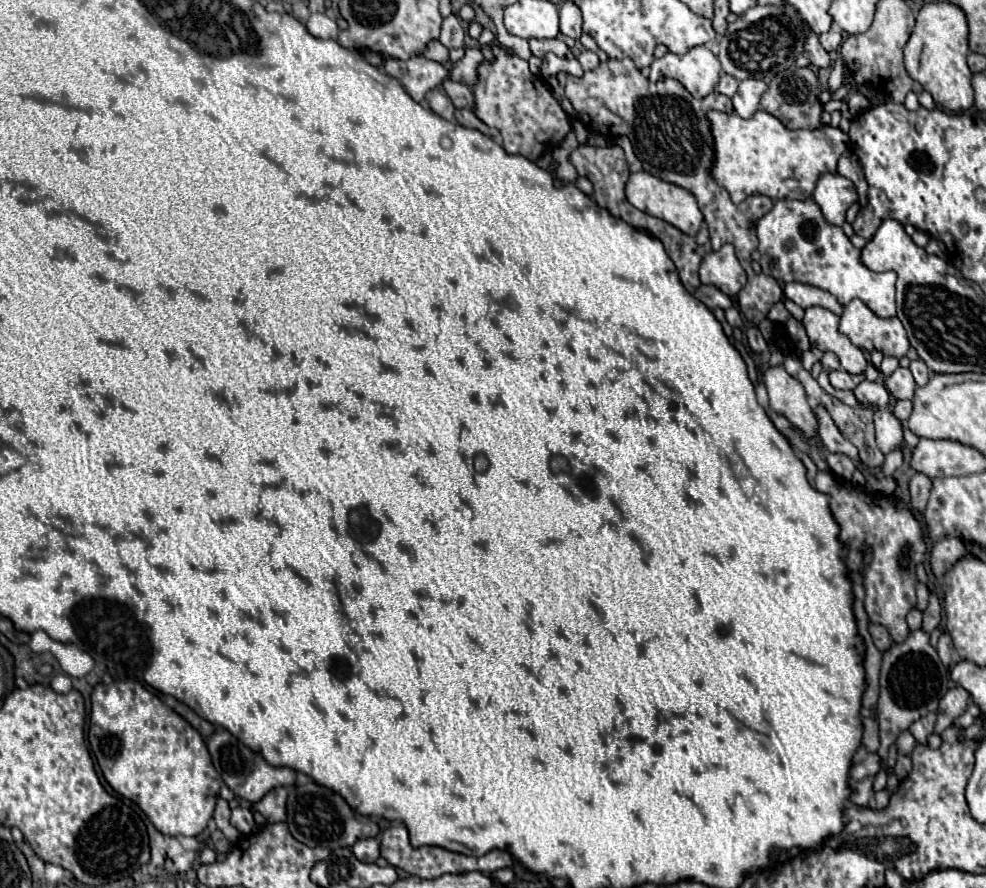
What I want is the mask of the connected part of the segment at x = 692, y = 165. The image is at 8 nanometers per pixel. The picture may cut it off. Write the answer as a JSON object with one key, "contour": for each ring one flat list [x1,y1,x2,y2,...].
{"contour":[[631,58,607,60,597,70,585,72,585,76,581,78,567,76,565,96,573,104,577,116,587,122,587,128,591,132,599,132,605,138,627,136,645,172,657,176,659,180,671,182,697,198,699,210,709,224,713,250,719,250,725,242,735,244,737,258,747,272,747,284,739,292,739,310,751,324,757,326,759,318,765,318,769,308,775,302,783,300,783,290,779,282,775,278,767,278,765,274,755,274,751,268,751,252,757,248,757,234,753,224,773,208,773,202,767,196,749,196,739,206,735,206,729,198,729,192,719,186,711,176,711,166,715,160,715,140,711,134,707,112,721,110,731,114,731,98,713,92,697,100,679,82,673,82,671,90,663,92,663,96,651,96,649,80,637,70]]}

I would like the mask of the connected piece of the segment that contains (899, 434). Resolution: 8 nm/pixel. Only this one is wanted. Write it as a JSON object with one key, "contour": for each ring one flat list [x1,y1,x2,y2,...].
{"contour":[[877,410,873,420,877,430,877,446,883,454,907,446,907,442,903,440,903,422,891,410]]}

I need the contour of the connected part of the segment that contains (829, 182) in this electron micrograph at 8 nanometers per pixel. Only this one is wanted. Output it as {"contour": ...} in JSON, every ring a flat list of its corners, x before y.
{"contour":[[823,174,815,186,813,200,819,204,829,224,843,226,847,208,857,202,857,190,853,182,841,174]]}

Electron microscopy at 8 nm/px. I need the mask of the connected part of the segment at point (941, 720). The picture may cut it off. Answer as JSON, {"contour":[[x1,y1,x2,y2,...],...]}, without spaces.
{"contour":[[961,686,951,688,939,702,937,708,937,724,935,724,935,734,941,734,945,728,951,726,951,722,965,712,965,708,969,706,969,694,965,694,965,690,961,690]]}

